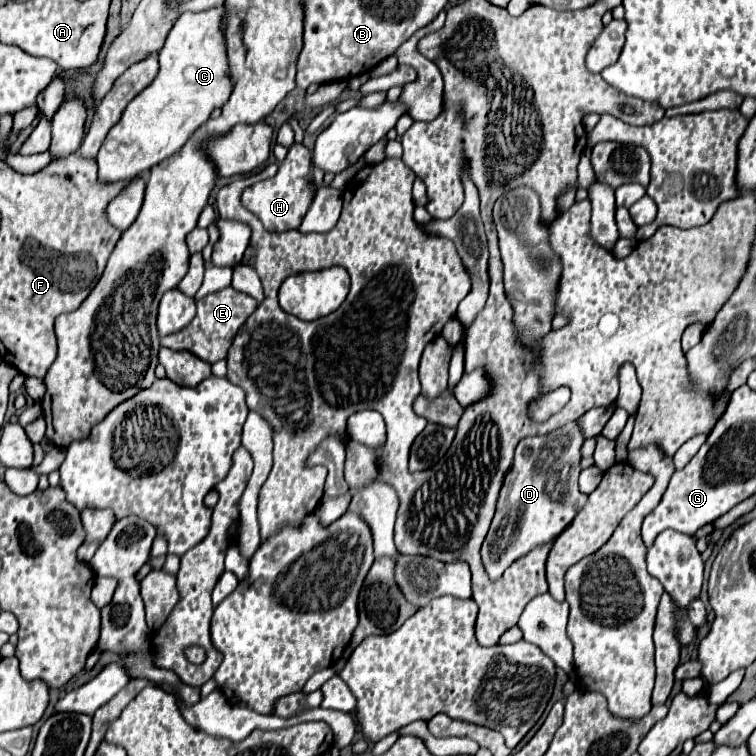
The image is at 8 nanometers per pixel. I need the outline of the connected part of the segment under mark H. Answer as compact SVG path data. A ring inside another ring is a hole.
M294 143L288 149L286 159L280 163L278 173L272 179L254 183L244 189L242 193L242 205L252 211L264 225L266 231L288 231L300 227L312 199L314 199L314 185L310 185L310 149L306 149L302 143Z

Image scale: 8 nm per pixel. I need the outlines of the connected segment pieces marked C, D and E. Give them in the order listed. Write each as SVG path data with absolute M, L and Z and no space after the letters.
M218 7L202 13L184 13L174 23L158 53L160 71L156 79L128 103L98 151L100 183L132 179L152 165L170 159L186 145L194 131L210 119L210 113L228 101L232 83L226 63L226 43L220 29L222 11L224 9Z
M564 427L544 437L524 437L518 443L514 467L506 473L496 515L480 551L484 569L492 581L532 549L554 543L574 521L588 501L588 495L578 489L578 475L580 467L564 467Z
M232 287L210 293L210 295L196 301L198 311L196 311L196 317L190 321L190 325L184 327L178 333L172 333L172 335L164 337L162 345L170 347L170 349L192 351L194 355L198 355L200 359L204 359L208 363L216 363L220 359L226 359L226 353L228 353L228 347L232 345L234 335L244 325L244 321L254 313L256 305L258 303L256 303L254 297L250 297L246 293L240 293L240 291L232 289Z

